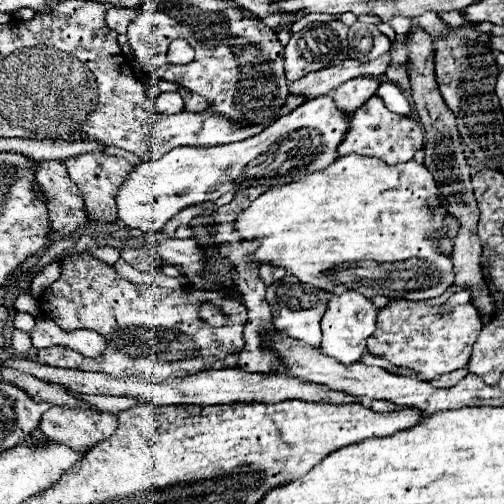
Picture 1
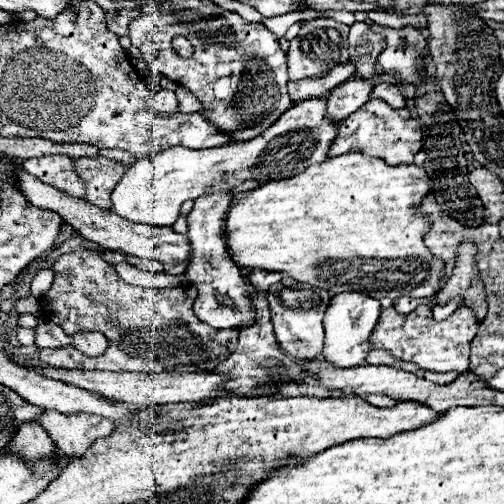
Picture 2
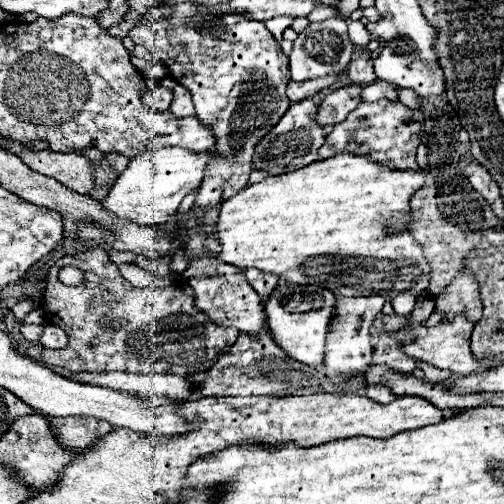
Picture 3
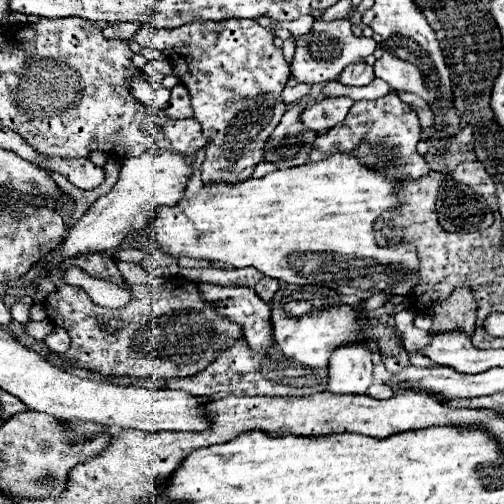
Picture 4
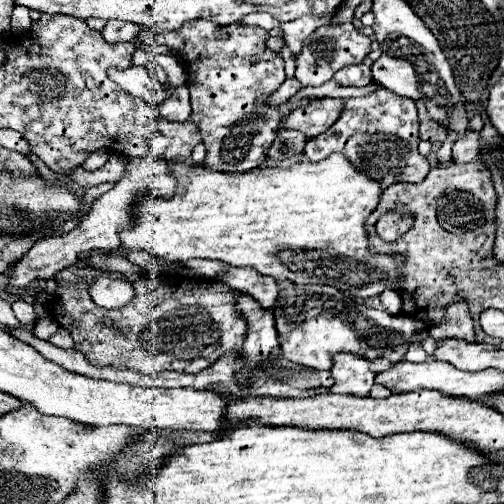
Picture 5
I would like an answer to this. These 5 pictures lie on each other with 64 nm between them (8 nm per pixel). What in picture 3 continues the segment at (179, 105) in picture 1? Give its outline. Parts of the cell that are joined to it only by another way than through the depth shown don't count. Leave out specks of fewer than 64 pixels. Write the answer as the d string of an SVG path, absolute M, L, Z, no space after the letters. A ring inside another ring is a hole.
M158 84L156 88L148 88L142 94L142 100L154 108L154 110L168 110L170 102L172 102L172 90L164 88L162 84Z

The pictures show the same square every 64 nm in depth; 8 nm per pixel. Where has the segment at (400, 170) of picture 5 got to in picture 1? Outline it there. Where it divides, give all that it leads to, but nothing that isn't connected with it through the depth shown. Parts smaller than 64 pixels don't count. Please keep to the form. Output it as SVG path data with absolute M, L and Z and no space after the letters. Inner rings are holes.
M372 96L364 106L360 106L350 118L350 128L340 142L338 156L344 154L364 154L364 156L376 156L384 160L386 164L400 164L414 158L414 154L422 148L424 132L420 124L412 116L394 114L386 108L384 100L380 96Z

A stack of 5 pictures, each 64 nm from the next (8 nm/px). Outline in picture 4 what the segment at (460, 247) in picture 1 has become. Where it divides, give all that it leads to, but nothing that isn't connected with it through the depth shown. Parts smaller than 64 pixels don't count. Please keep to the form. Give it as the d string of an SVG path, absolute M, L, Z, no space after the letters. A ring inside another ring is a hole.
M462 286L456 288L440 306L434 308L432 316L432 332L464 332L466 336L474 334L476 322L476 302L472 292Z

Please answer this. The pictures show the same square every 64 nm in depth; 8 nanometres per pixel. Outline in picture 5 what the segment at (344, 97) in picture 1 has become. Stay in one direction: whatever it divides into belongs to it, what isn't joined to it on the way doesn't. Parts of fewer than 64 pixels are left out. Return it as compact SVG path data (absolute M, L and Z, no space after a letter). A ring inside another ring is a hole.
M322 98L316 102L310 102L308 106L292 110L284 118L284 128L304 132L308 138L314 138L322 132L326 132L340 116L342 112L342 98Z

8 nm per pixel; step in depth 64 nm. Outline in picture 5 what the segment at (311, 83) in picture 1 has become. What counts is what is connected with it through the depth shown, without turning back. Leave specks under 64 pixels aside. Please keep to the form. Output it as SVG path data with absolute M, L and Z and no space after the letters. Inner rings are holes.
M286 78L286 80L280 84L280 88L268 98L268 104L280 106L280 104L284 104L290 96L294 96L300 88L302 88L302 86L300 86L300 82L298 82L296 78Z

